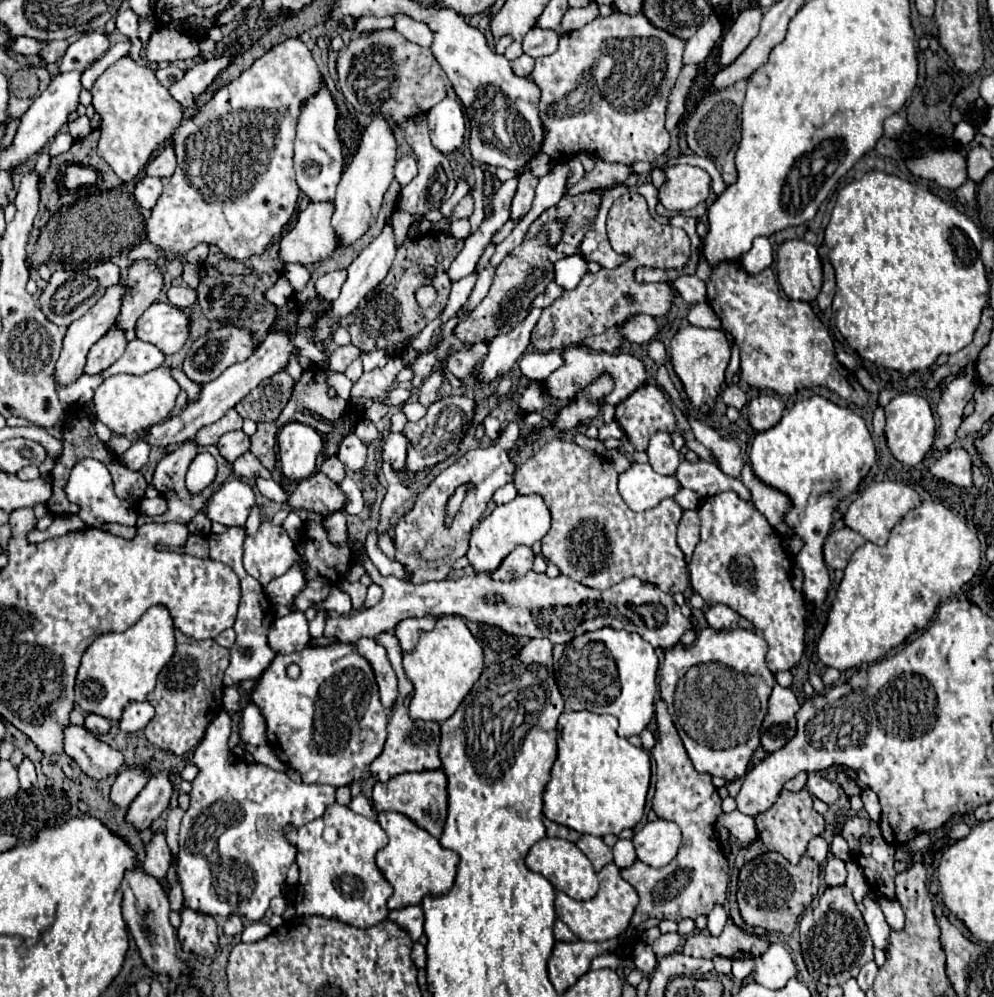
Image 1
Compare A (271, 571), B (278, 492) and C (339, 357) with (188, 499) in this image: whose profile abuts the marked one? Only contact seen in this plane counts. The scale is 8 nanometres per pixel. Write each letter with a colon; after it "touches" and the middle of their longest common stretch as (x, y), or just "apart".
A: apart
B: apart
C: apart

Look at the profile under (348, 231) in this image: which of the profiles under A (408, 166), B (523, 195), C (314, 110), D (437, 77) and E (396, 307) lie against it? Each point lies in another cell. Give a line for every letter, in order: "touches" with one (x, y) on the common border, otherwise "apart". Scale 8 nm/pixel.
A: touches (395, 166)
B: apart
C: touches (339, 179)
D: touches (386, 117)
E: apart

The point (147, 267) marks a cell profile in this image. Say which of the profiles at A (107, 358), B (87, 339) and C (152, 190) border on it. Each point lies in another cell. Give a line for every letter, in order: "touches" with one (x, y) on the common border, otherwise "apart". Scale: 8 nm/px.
A: touches (119, 329)
B: touches (121, 302)
C: apart

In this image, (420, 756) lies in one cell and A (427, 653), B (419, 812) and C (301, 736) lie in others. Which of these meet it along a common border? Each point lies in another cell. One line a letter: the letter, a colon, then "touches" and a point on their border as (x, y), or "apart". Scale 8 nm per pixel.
A: touches (419, 719)
B: touches (407, 772)
C: touches (383, 745)

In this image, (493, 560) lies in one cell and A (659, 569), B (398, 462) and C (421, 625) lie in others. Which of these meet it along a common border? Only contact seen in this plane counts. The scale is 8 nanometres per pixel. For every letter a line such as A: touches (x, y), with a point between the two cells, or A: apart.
A: touches (547, 508)
B: apart
C: apart

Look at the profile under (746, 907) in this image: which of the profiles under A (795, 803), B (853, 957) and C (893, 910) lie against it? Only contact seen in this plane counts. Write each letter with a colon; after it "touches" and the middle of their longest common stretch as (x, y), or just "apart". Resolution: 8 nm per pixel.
A: touches (786, 858)
B: touches (802, 914)
C: apart

